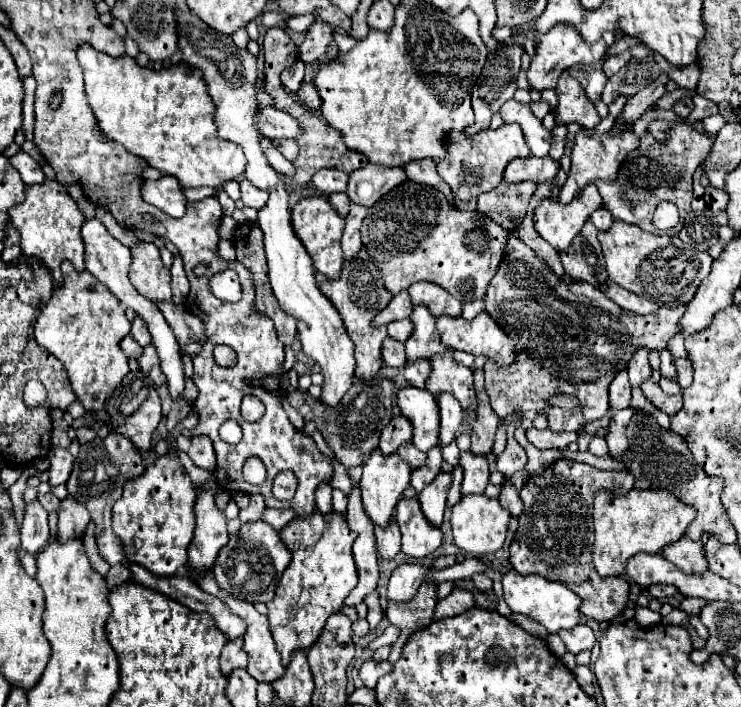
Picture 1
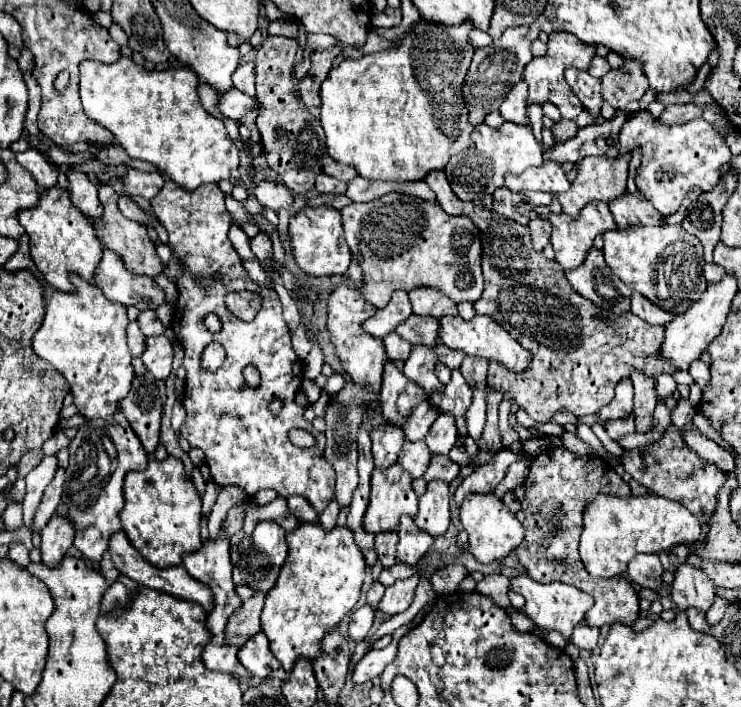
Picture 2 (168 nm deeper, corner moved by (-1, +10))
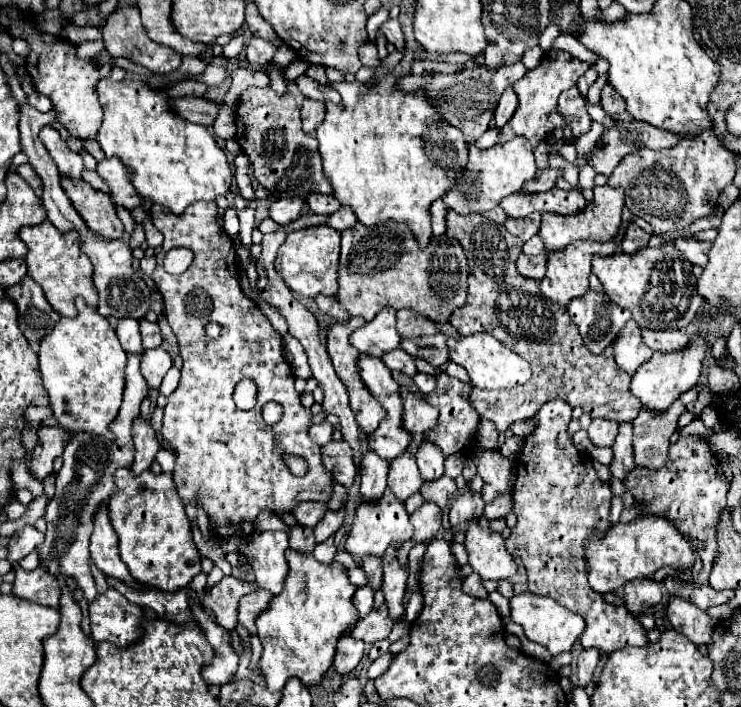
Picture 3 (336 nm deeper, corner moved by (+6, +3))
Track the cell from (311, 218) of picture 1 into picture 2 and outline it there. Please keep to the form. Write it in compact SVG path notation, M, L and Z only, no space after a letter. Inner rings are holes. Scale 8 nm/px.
M303 206L297 214L291 216L289 222L289 236L291 236L291 246L293 246L293 256L297 266L313 276L333 276L333 274L345 274L351 252L343 236L343 226L341 226L341 214L339 210L331 206Z

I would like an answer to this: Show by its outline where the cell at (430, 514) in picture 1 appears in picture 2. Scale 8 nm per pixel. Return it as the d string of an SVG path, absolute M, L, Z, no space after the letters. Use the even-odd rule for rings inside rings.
M429 482L425 494L419 498L419 512L415 524L431 536L445 534L449 528L449 486L445 482Z

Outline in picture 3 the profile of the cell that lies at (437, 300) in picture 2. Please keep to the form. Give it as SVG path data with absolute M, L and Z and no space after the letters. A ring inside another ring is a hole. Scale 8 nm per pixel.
M402 309L396 313L396 331L402 339L414 339L414 337L438 333L436 323L432 323L426 317L420 317L418 313L408 311L408 309Z

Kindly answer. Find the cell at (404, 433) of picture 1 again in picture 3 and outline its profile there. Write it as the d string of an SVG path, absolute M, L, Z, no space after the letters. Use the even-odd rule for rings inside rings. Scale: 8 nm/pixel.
M368 451L360 463L360 499L364 503L376 503L386 491L388 461Z

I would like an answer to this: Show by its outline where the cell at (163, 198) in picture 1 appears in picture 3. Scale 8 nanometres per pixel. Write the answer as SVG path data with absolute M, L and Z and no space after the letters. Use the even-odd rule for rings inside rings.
M110 157L110 159L100 161L96 171L106 181L106 185L110 189L110 197L118 207L132 211L140 205L142 199L136 193L134 185L130 185L130 173L122 165L122 161L118 161L118 157Z

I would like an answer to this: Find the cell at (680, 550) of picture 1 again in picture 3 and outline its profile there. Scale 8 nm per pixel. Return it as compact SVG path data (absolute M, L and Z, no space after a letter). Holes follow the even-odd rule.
M670 597L666 615L672 629L686 635L694 645L712 645L712 631L716 621L706 611L690 605L688 601Z

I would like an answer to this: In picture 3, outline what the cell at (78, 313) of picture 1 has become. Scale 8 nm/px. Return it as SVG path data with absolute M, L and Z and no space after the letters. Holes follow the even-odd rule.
M80 297L76 299L78 315L74 319L62 317L60 323L54 327L54 331L44 337L38 353L38 369L42 377L42 385L50 399L50 409L54 417L58 419L60 427L68 429L70 433L96 433L102 435L108 431L110 421L118 415L118 409L122 405L122 391L124 391L124 365L126 365L126 353L120 347L120 341L110 327L108 319L96 313L96 309L88 307Z

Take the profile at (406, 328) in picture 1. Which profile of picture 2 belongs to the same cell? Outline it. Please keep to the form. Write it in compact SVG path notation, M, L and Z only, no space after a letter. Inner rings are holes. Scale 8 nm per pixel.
M411 314L405 322L401 322L401 326L397 326L395 332L411 344L437 346L437 330L439 322L435 318L417 318Z

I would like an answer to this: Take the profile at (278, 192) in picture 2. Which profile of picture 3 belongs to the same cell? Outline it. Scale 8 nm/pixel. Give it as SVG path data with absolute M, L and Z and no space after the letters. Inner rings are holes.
M282 197L282 199L274 199L270 203L270 217L280 223L286 225L290 221L296 221L304 209L306 199L302 197Z

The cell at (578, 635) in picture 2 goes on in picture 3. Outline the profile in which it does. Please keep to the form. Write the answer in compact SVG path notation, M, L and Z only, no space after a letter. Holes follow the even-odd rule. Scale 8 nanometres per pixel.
M582 649L580 657L578 657L578 685L582 689L586 689L592 683L592 673L598 665L600 653L596 649Z

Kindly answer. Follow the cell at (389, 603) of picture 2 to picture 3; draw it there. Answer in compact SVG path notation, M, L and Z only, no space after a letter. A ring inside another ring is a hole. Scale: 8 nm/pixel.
M382 605L378 611L372 611L364 619L358 621L358 625L352 631L352 637L364 641L366 645L374 645L376 641L386 639L392 627L394 627L394 621L390 621L388 609L386 605Z

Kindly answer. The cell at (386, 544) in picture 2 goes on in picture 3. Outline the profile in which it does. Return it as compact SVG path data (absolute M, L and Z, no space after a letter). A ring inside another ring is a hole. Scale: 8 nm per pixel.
M364 557L362 559L362 571L366 573L368 585L376 593L382 585L382 561L380 561L380 557Z

